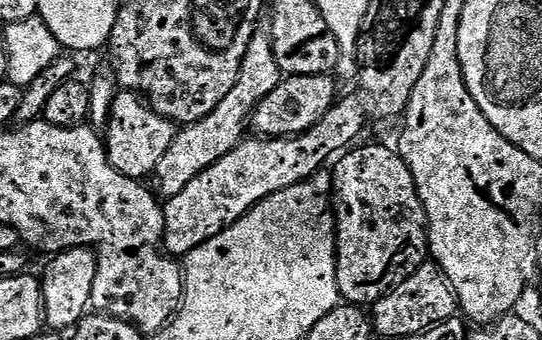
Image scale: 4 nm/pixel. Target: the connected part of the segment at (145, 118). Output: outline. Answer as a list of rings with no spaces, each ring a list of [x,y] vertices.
[[[119,90],[112,101],[110,118],[104,128],[106,156],[116,170],[124,177],[139,181],[153,176],[160,157],[168,153],[176,134],[175,124],[160,117],[134,91]]]

